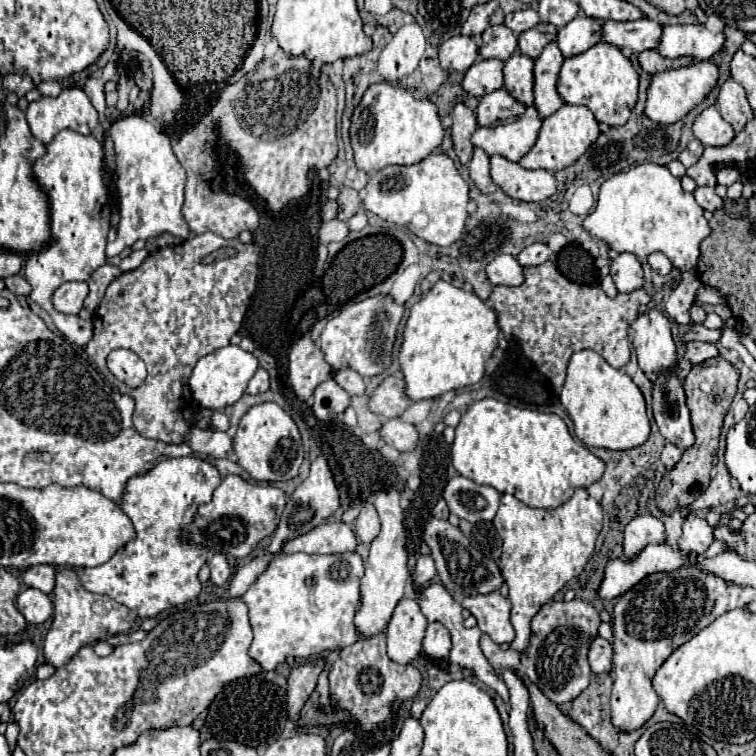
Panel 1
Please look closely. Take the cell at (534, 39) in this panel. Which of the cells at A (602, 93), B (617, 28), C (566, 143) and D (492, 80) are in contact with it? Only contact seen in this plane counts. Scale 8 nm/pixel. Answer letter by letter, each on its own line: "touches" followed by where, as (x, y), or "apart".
A: apart
B: apart
C: apart
D: apart

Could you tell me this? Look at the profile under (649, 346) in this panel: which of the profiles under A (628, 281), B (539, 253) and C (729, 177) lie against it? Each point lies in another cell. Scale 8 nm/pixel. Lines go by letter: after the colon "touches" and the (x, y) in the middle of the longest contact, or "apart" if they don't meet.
A: apart
B: apart
C: apart

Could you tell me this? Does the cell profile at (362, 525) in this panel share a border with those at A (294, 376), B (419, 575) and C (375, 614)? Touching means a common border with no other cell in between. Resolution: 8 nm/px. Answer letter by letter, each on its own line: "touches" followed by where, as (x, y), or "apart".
A: apart
B: apart
C: touches (379, 519)

